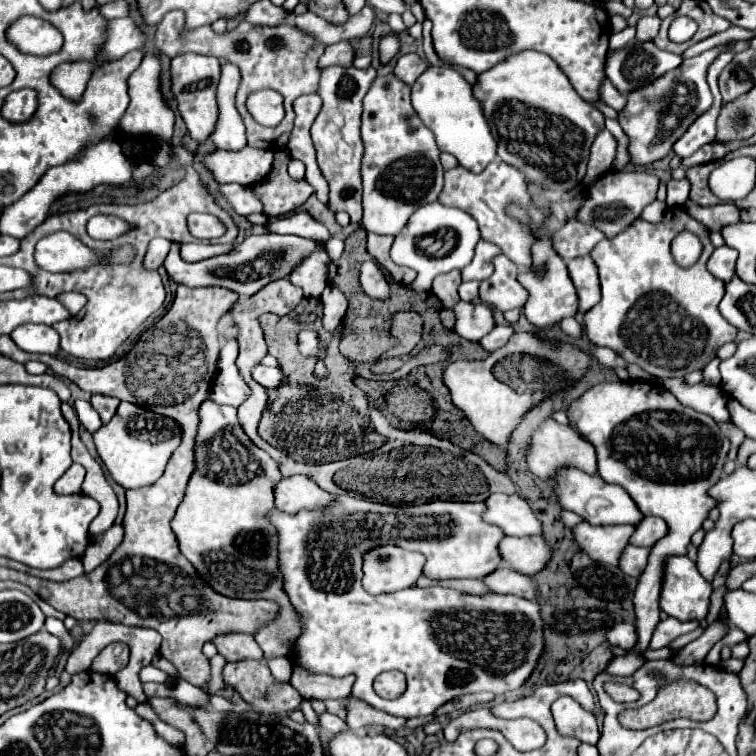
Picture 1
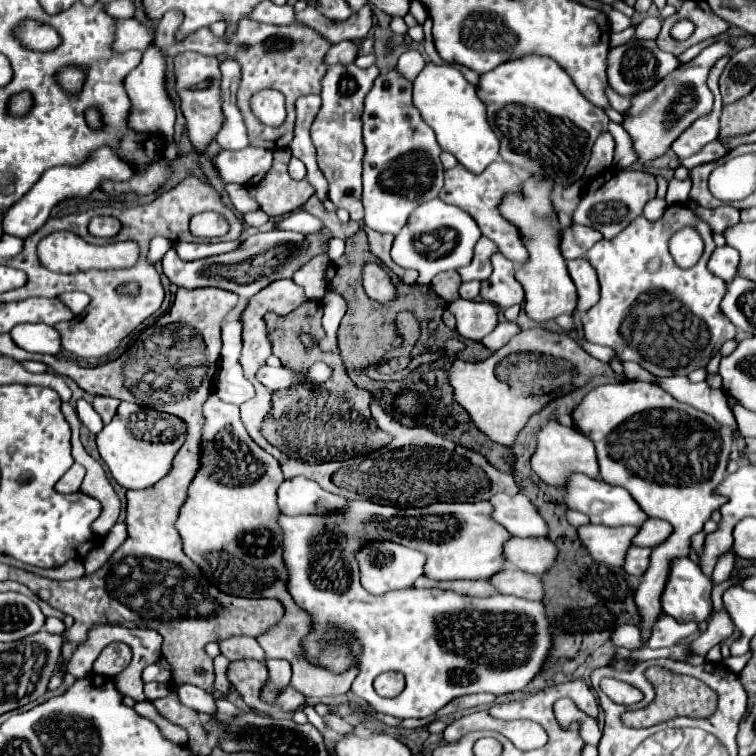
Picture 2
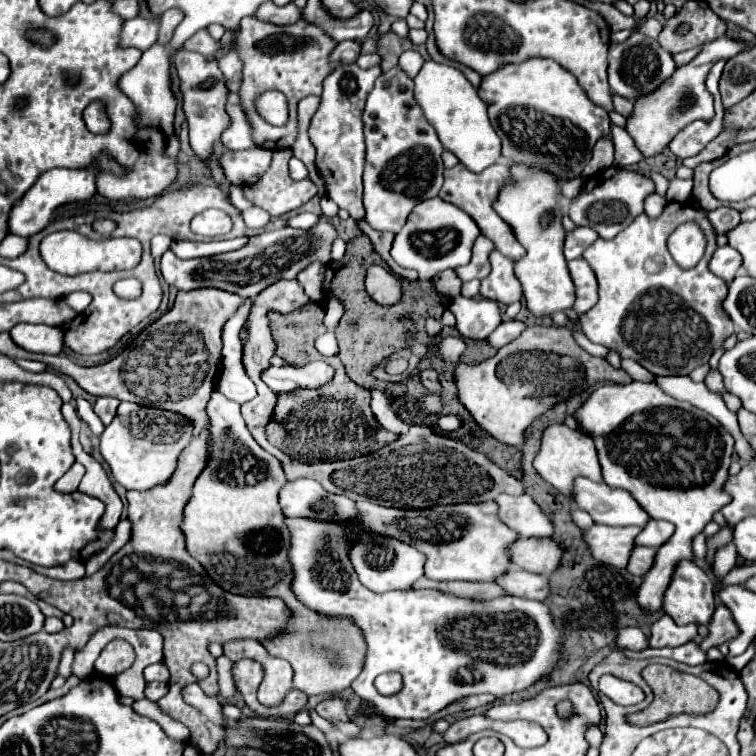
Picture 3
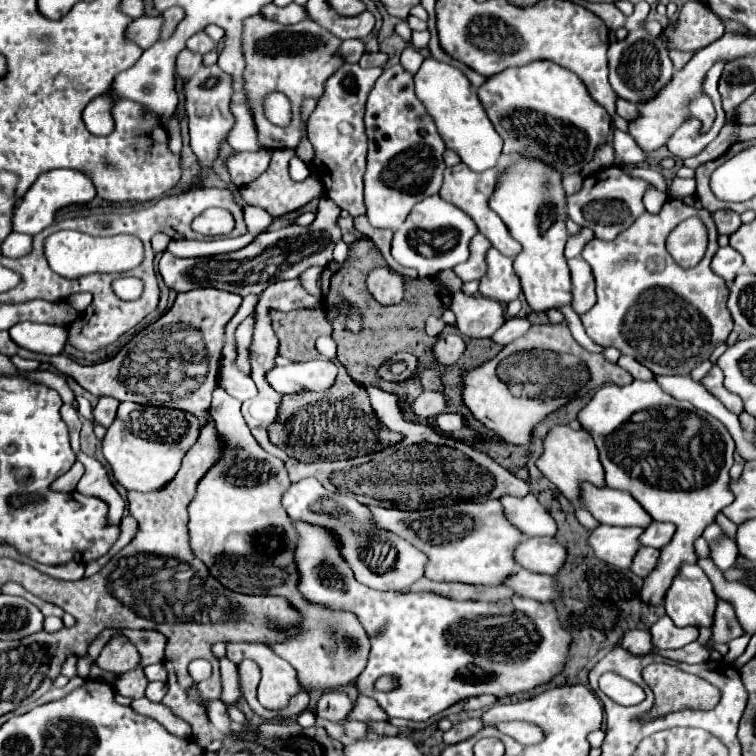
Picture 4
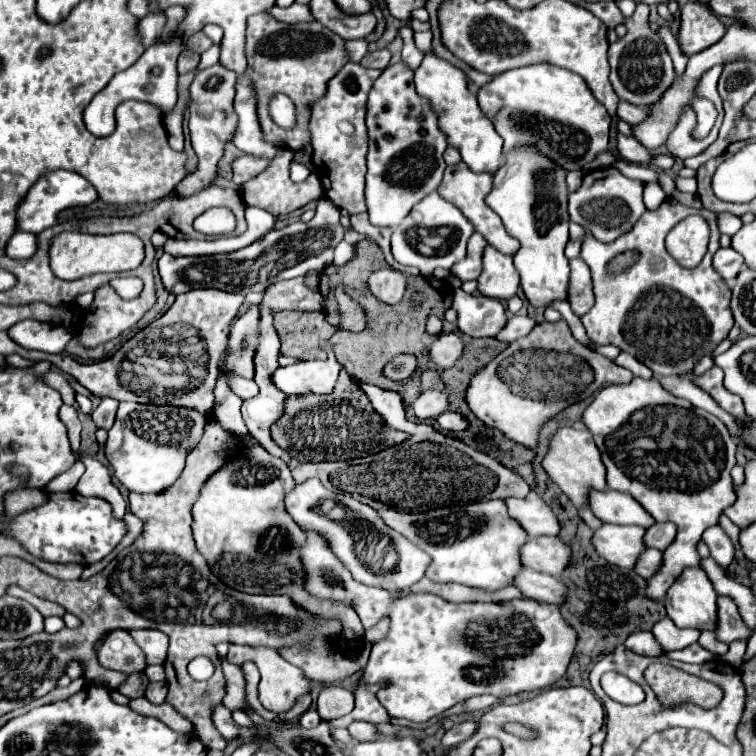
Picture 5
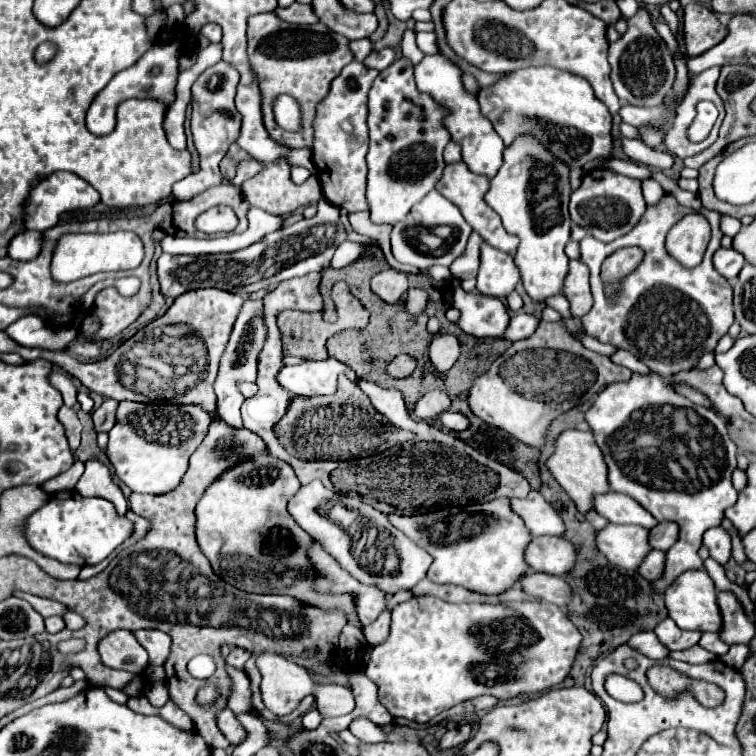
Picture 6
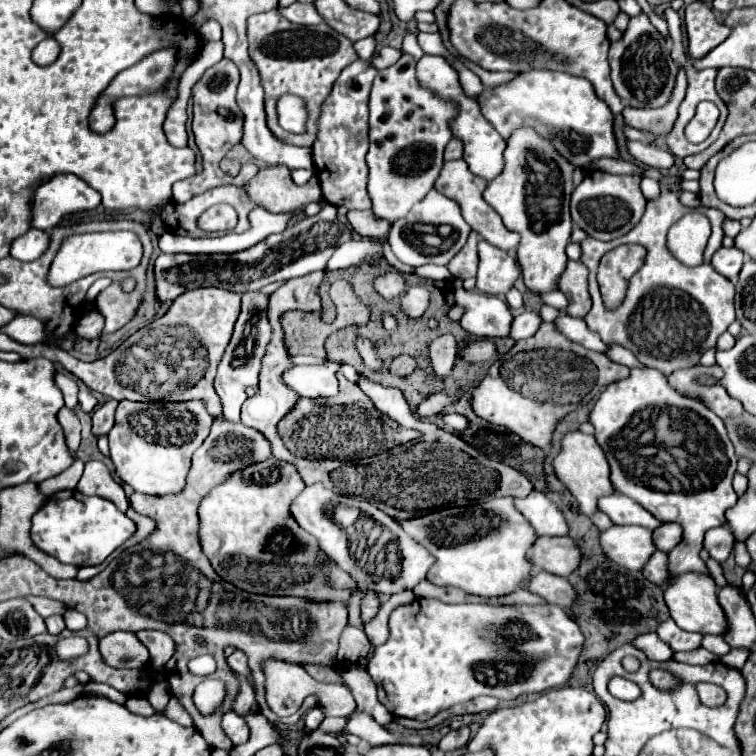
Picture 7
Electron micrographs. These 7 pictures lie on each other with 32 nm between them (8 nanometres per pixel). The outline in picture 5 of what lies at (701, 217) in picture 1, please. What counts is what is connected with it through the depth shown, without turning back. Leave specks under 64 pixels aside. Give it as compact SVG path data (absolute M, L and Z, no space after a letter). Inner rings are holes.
M720 212L716 220L718 220L718 228L722 234L734 234L734 232L738 232L738 228L742 227L741 218L732 216L730 212Z

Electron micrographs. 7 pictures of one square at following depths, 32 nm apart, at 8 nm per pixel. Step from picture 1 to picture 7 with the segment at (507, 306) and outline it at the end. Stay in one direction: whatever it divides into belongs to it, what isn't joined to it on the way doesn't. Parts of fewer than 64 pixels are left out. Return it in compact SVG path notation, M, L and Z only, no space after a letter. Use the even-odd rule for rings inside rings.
M480 240L478 244L480 268L478 268L478 284L476 288L484 294L504 296L520 276L518 264L512 254Z

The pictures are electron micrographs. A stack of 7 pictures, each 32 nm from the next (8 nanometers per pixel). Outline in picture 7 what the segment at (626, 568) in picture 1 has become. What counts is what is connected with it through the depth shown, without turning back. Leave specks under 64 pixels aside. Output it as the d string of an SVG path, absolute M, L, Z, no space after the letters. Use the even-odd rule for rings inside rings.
M656 550L648 558L648 562L644 564L644 568L642 568L644 578L650 580L650 582L654 582L654 584L658 584L658 586L666 586L666 578L668 578L668 566L666 564L668 564L668 556L664 552Z

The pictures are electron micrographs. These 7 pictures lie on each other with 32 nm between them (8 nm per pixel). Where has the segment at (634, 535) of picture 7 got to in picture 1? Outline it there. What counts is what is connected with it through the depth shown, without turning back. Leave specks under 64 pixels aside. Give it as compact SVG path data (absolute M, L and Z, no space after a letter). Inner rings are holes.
M580 522L572 526L570 532L578 548L592 560L616 566L620 558L620 548L628 544L628 536L632 534L632 526L628 524L590 526L588 522Z

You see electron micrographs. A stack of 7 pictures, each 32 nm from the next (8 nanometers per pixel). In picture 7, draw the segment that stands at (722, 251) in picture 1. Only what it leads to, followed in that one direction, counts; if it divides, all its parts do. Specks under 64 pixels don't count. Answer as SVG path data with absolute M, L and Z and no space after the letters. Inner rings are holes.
M720 248L712 256L714 270L732 282L736 282L736 276L738 276L742 264L744 264L744 254L738 248Z

